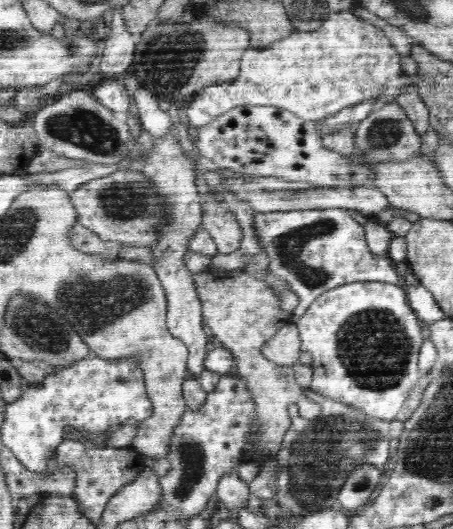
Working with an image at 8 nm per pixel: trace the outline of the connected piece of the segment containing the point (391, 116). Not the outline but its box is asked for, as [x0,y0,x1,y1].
[355,104,421,162]

